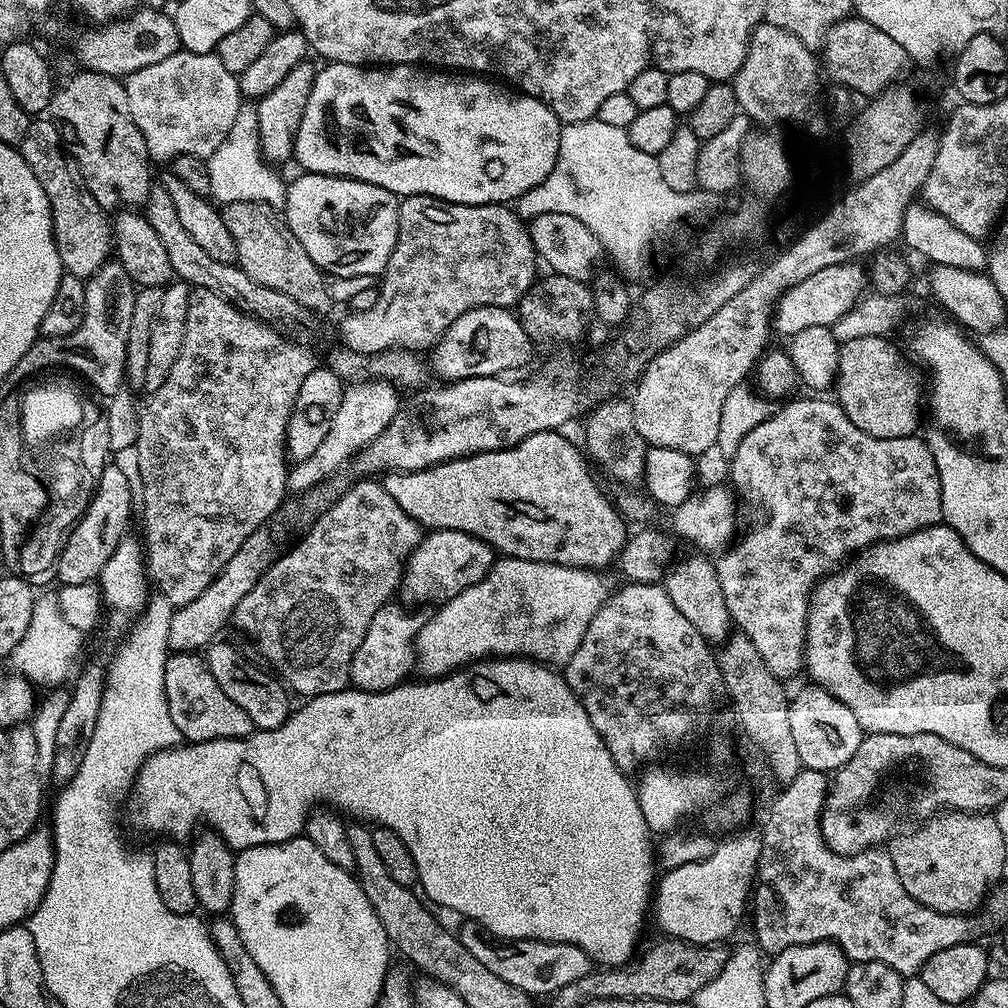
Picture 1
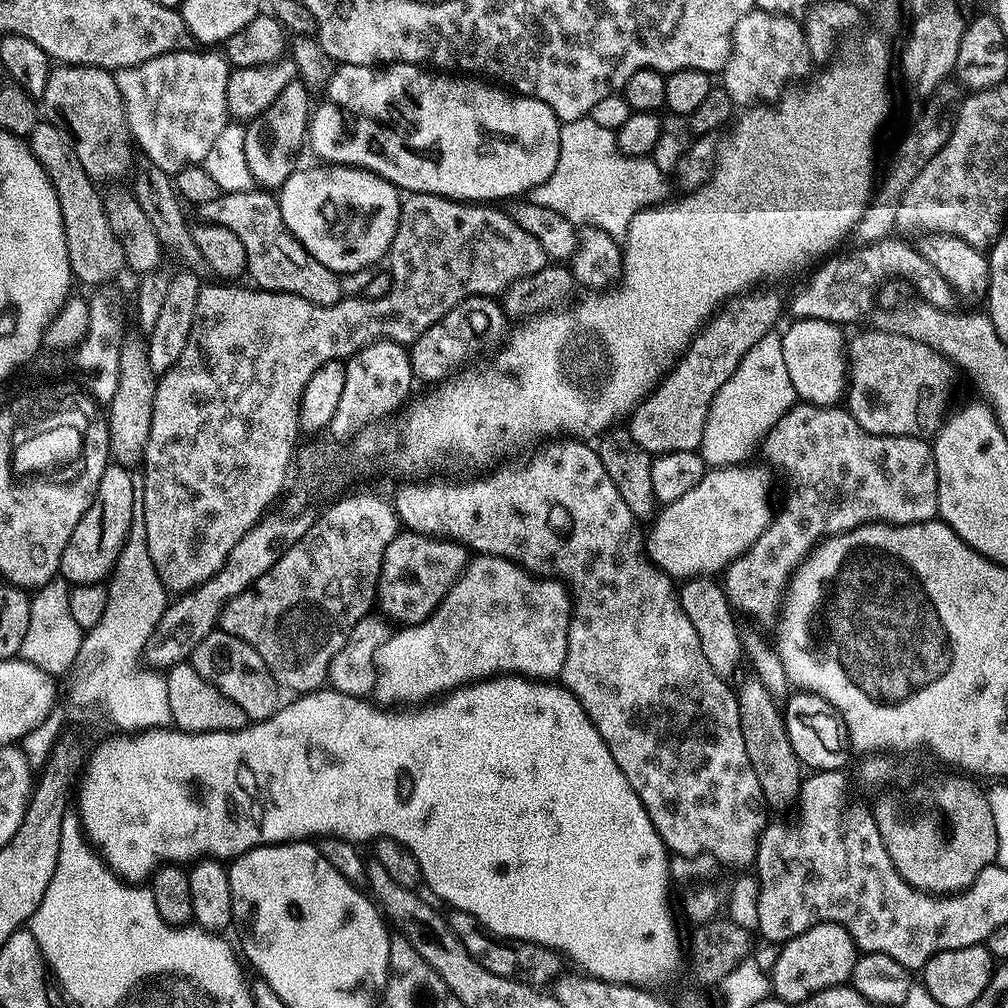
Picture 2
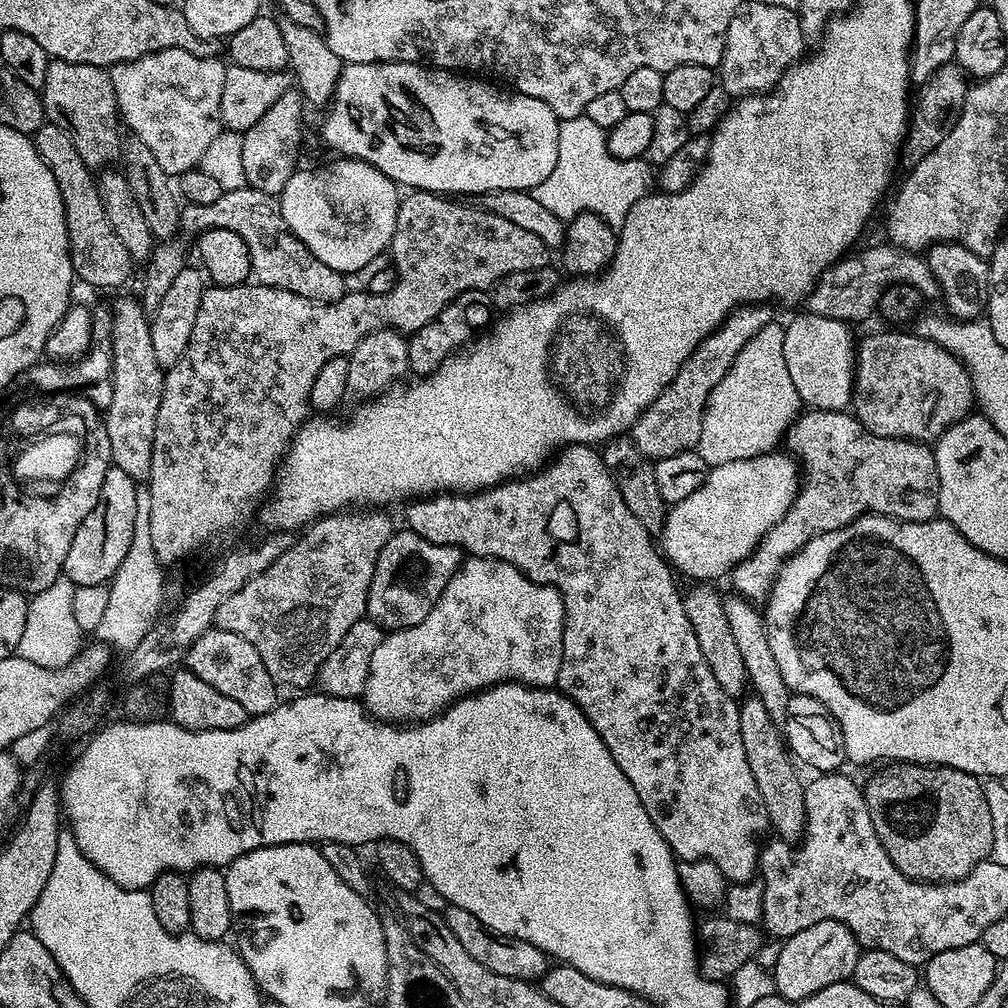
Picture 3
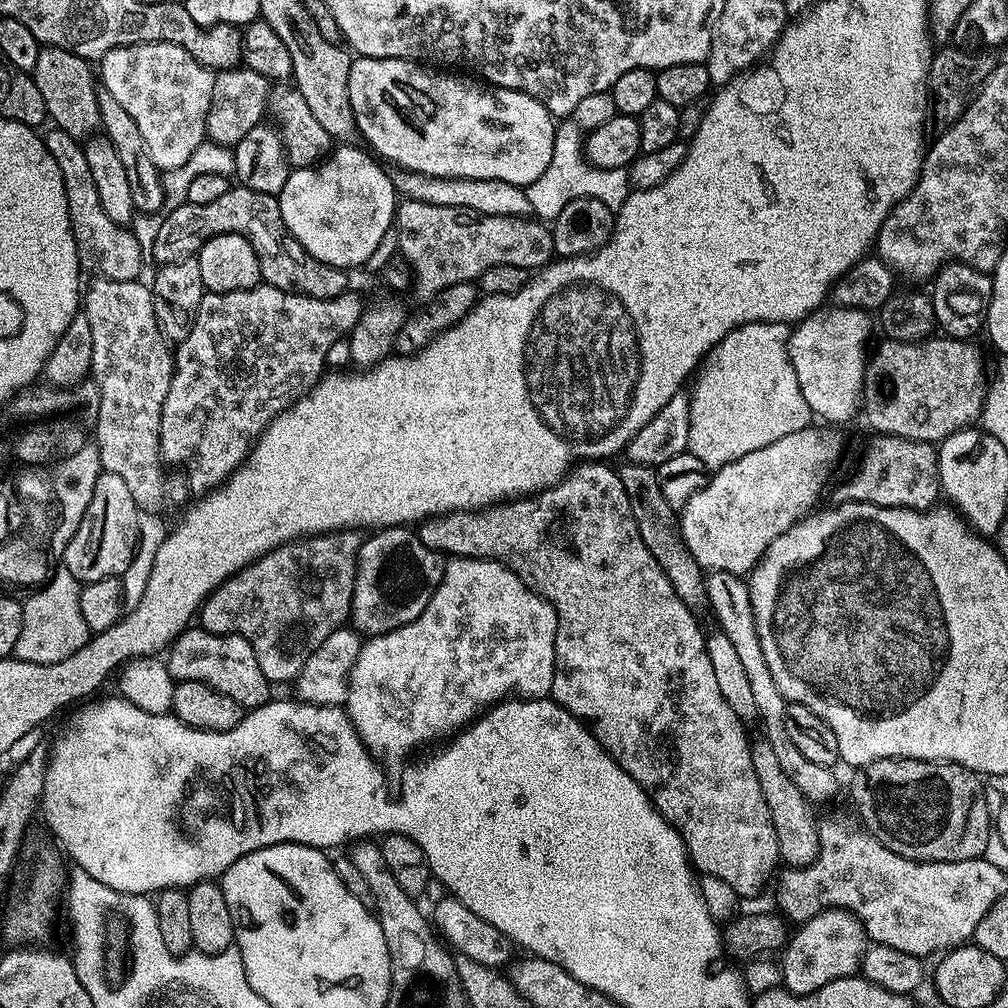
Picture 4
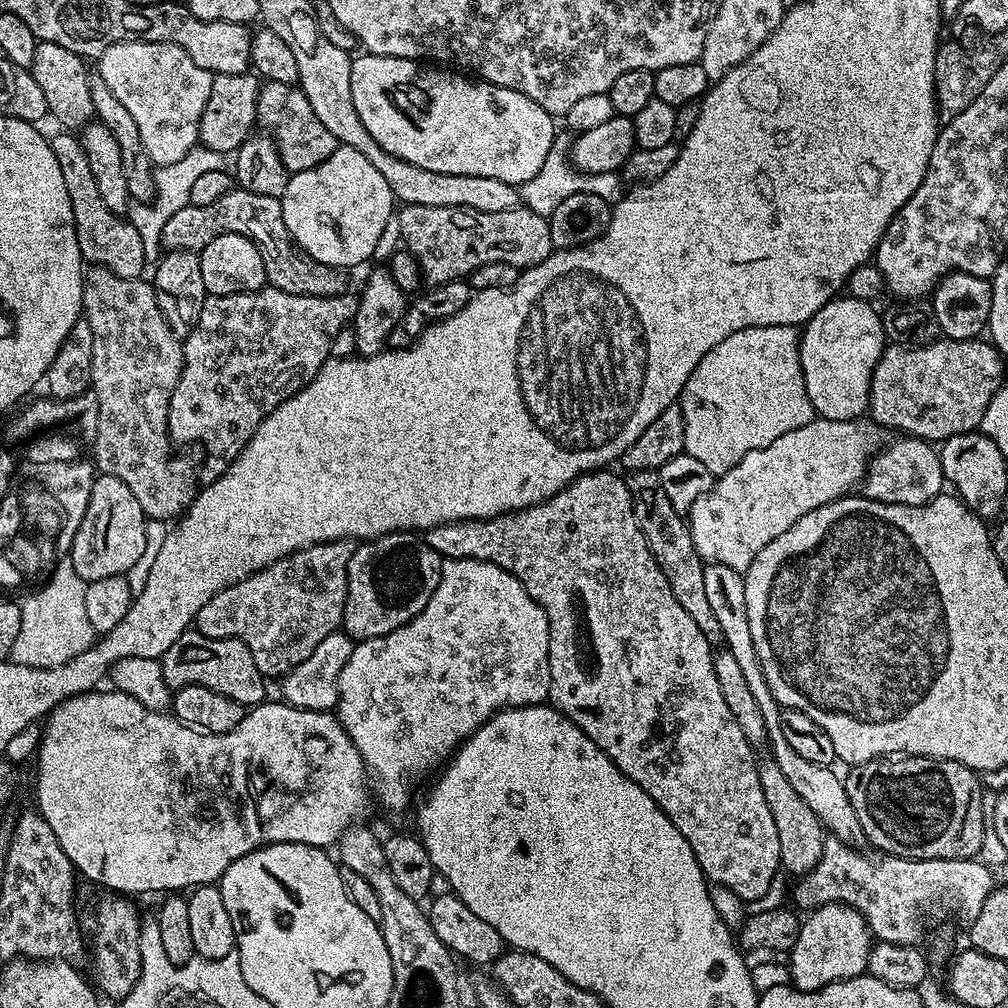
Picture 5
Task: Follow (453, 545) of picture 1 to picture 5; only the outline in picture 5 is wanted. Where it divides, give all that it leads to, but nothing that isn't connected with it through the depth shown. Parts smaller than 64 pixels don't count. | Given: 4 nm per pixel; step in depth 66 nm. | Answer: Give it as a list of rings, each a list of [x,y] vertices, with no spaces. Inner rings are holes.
[[[415,531],[388,532],[384,536],[377,536],[374,540],[357,543],[348,567],[343,631],[347,632],[353,641],[359,642],[398,630],[419,614],[426,606],[426,602],[430,602],[434,590],[438,590],[441,574],[442,557]]]

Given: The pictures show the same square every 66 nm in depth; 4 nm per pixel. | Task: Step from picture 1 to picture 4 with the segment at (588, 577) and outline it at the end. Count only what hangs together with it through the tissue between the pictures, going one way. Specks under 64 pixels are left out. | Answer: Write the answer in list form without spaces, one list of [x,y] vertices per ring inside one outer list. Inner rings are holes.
[[[449,559],[444,565],[444,581],[414,622],[363,641],[348,684],[348,717],[370,752],[398,756],[407,748],[461,729],[509,693],[520,698],[547,697],[554,682],[557,634],[554,606],[531,592],[518,574],[493,560]]]

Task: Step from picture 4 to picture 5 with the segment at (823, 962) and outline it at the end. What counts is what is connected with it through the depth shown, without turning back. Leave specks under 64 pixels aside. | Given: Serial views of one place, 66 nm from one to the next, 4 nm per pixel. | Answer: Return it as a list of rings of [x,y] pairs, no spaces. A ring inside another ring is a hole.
[[[822,904],[811,909],[807,916],[800,925],[800,933],[791,952],[786,956],[793,988],[813,992],[827,984],[867,973],[874,937],[861,912],[845,904]]]

